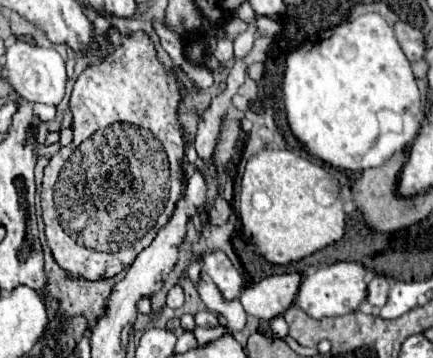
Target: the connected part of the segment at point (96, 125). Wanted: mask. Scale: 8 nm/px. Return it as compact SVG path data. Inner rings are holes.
M113 30L111 42L117 50L113 54L107 54L101 62L89 66L75 82L71 94L73 142L67 148L61 148L49 160L49 164L45 166L41 190L45 238L55 262L67 272L69 278L83 278L91 282L101 278L113 278L125 268L129 268L137 254L151 244L157 230L161 230L173 214L175 202L179 200L183 190L181 164L185 150L183 128L177 122L177 102L179 92L193 86L181 70L169 74L161 66L153 42L143 32L123 36Z

